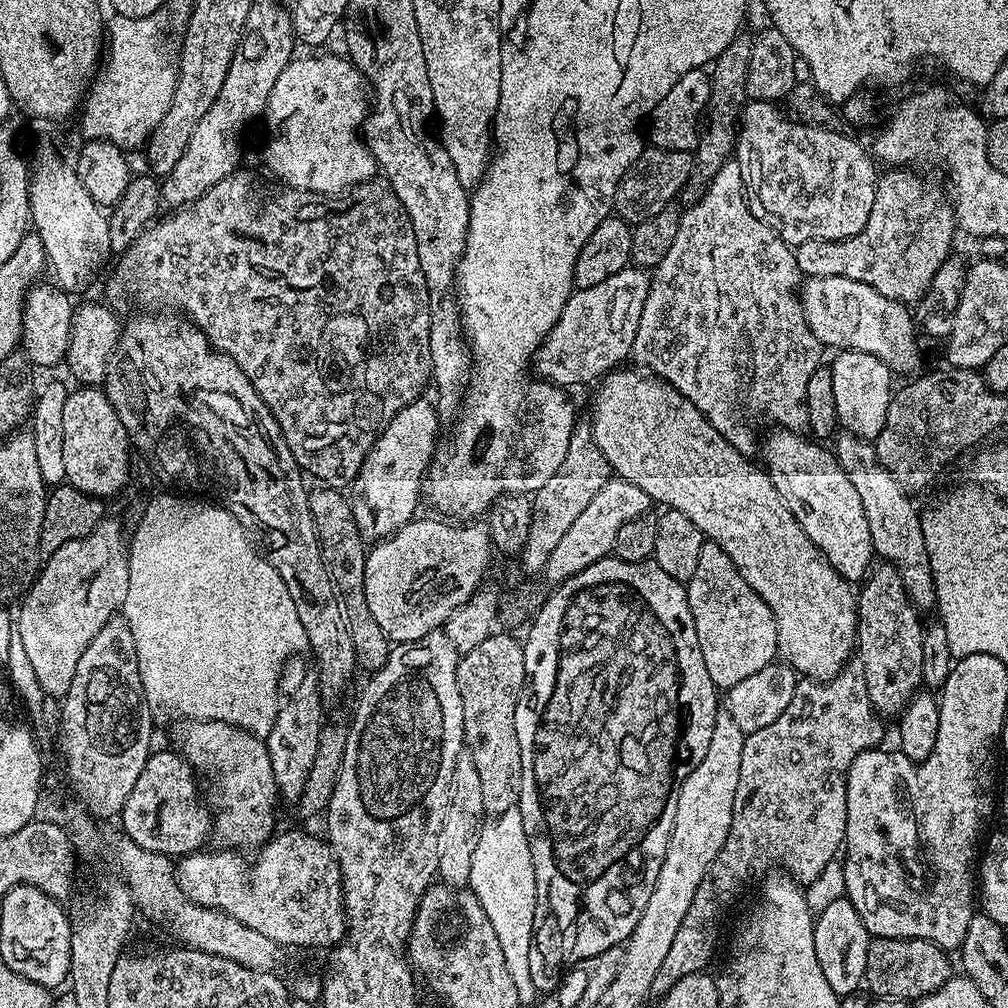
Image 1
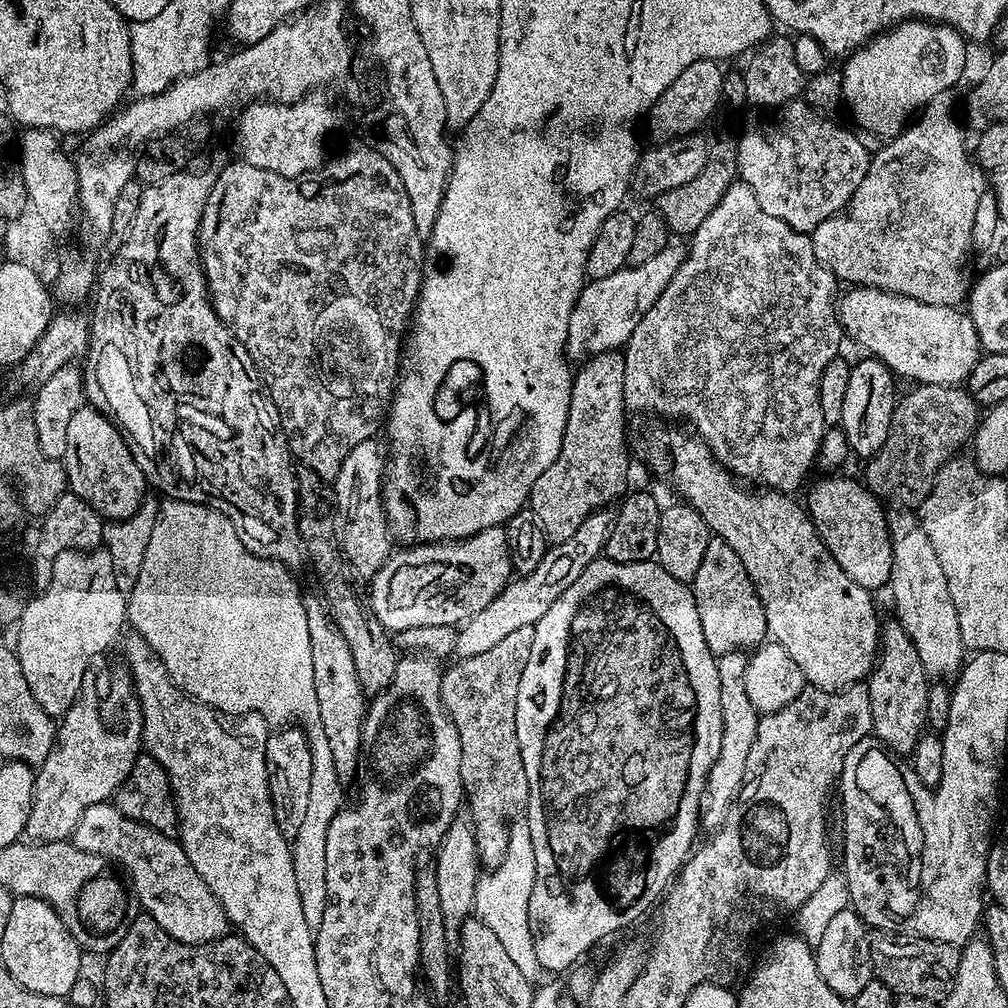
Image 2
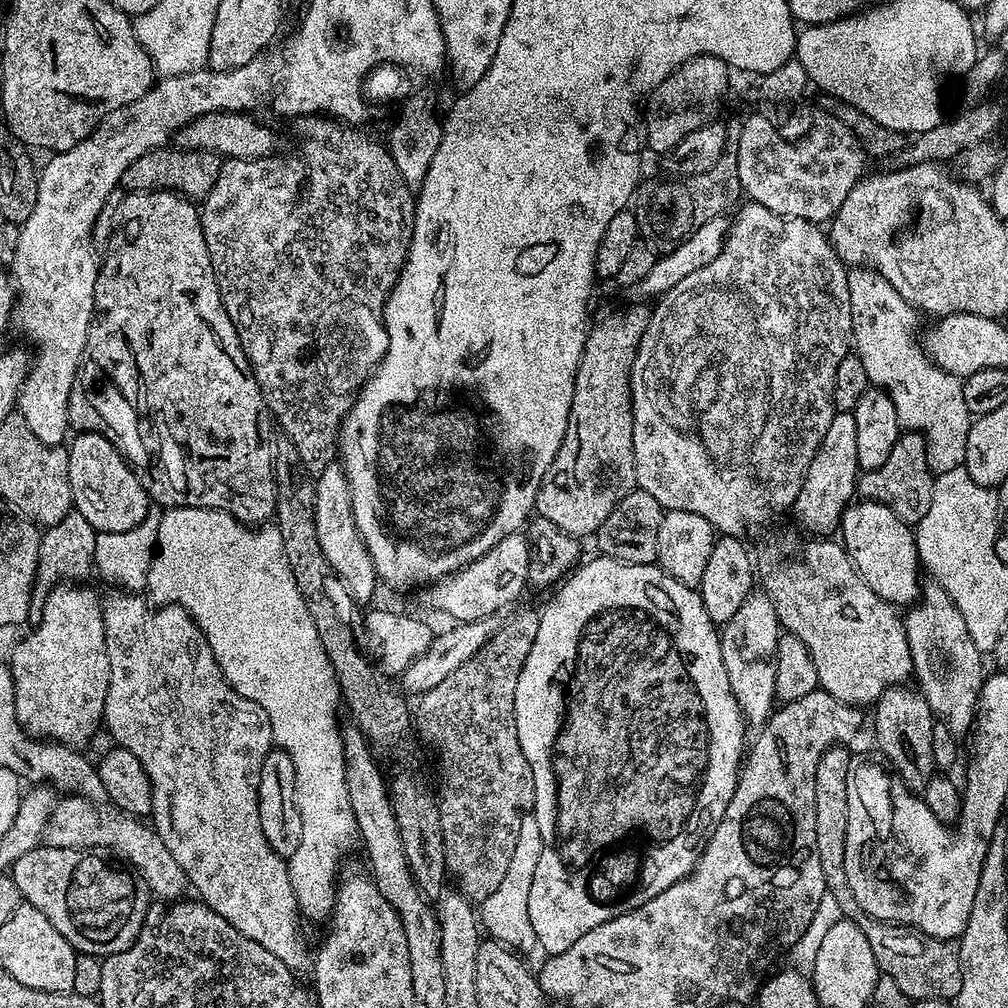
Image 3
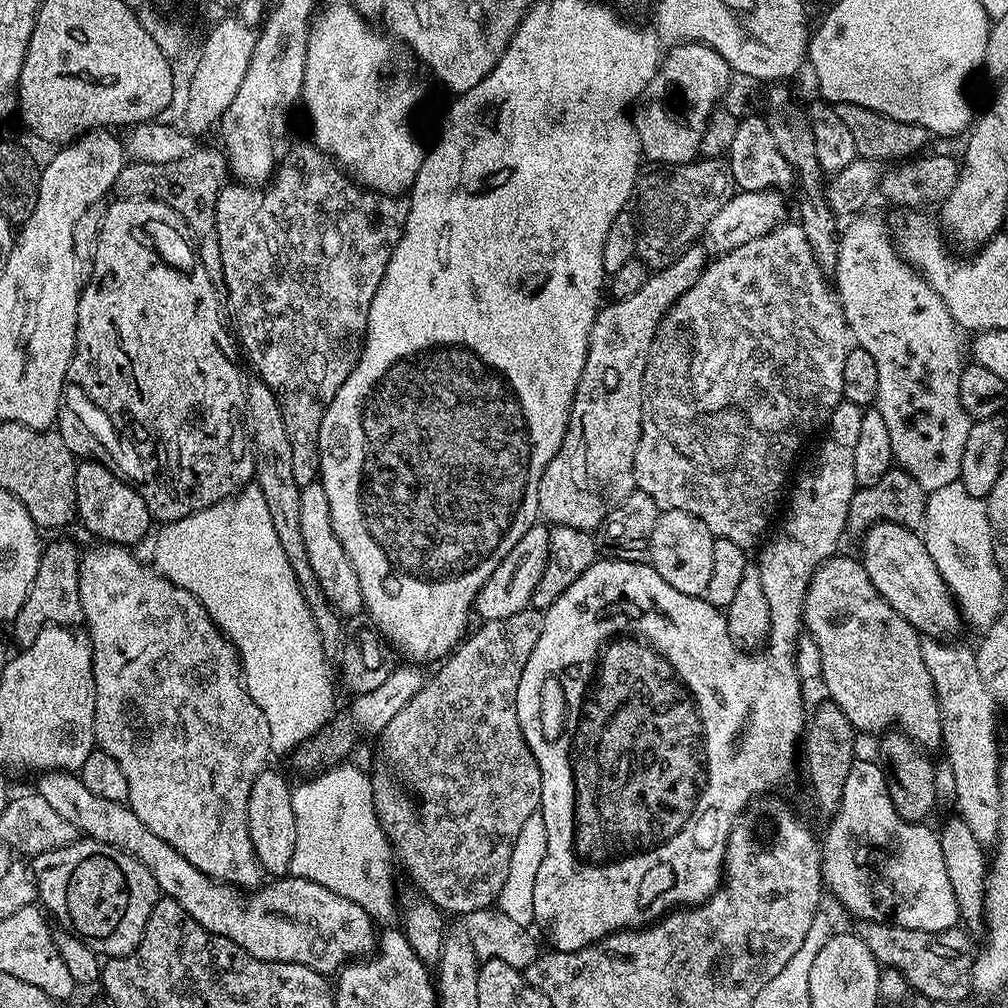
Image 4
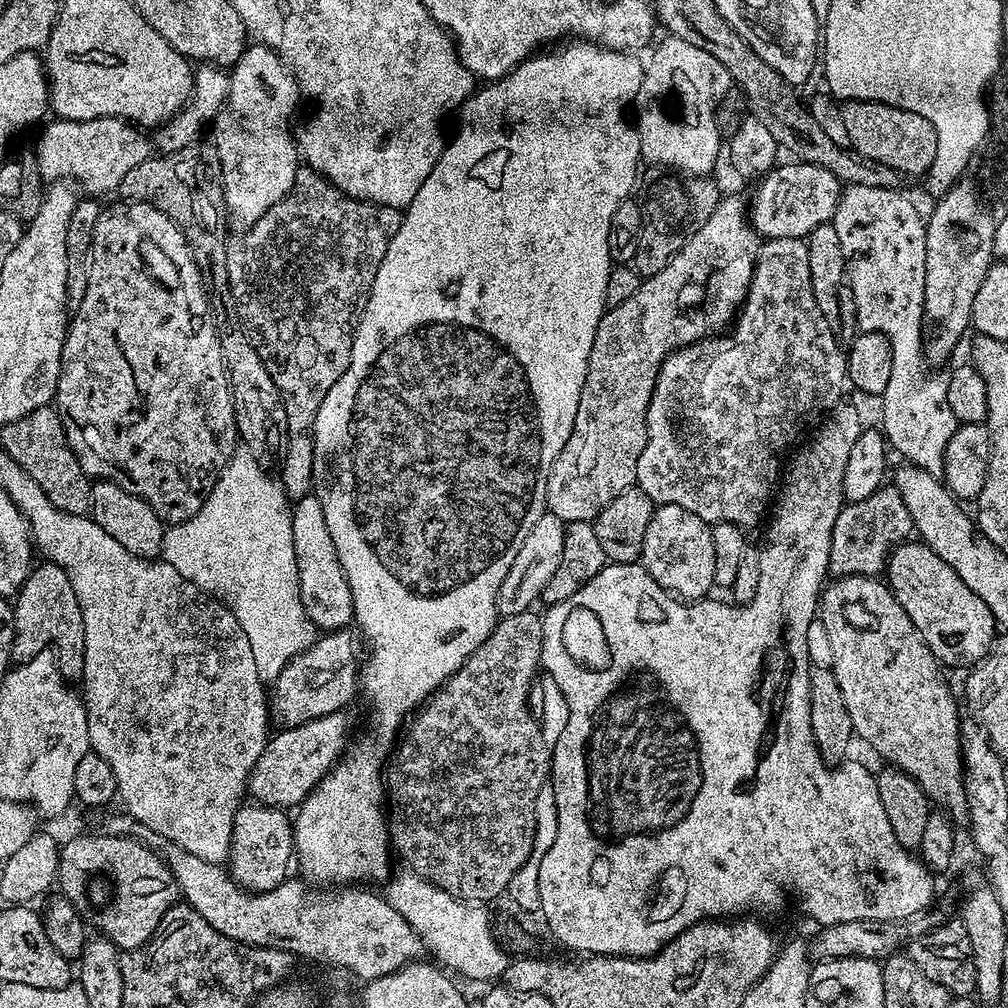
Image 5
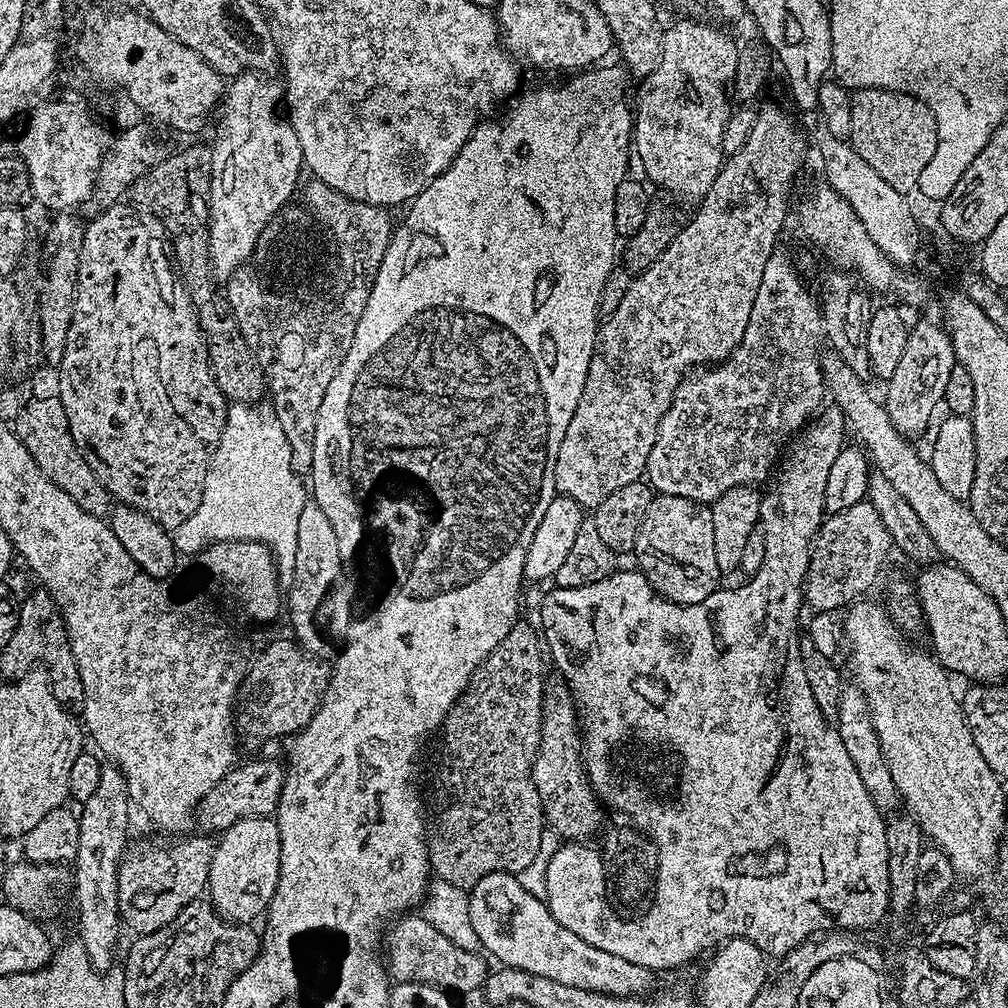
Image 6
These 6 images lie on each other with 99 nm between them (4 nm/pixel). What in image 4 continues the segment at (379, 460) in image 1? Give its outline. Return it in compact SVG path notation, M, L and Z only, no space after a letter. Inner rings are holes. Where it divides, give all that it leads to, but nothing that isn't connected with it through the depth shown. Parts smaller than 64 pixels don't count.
M318 482L300 490L298 515L302 526L302 542L306 542L306 558L310 558L310 570L314 570L320 591L341 617L363 613L364 599L362 586L358 586L358 574L354 574L354 566L350 566L350 558L346 550L342 550L342 542L338 542L338 534L334 532L330 518L330 502L326 502L326 490Z

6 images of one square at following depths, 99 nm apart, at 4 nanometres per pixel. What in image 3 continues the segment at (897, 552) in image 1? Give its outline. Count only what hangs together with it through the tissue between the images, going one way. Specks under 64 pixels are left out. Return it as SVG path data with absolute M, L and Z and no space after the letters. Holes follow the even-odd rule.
M925 583L916 603L907 612L903 622L918 691L926 698L933 717L942 718L956 737L963 737L963 732L973 727L976 703L984 684L986 669L980 661L982 654L978 646L974 646L970 630L966 630L962 610L954 606L950 594L940 584Z

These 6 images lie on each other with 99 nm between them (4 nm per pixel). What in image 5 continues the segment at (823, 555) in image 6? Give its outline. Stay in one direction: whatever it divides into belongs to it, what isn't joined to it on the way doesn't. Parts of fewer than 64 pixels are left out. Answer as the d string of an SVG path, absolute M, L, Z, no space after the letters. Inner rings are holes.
M881 486L878 490L874 490L874 494L870 494L870 498L862 498L862 502L853 504L845 503L844 507L840 509L838 522L834 522L832 531L832 549L830 550L828 571L836 578L842 576L879 577L885 571L892 549L897 544L907 541L913 532L910 510L906 508L902 494L894 486Z

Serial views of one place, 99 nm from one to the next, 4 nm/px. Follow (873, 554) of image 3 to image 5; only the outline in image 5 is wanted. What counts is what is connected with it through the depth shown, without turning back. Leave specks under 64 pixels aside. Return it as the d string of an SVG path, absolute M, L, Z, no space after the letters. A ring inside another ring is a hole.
M901 542L892 549L886 565L886 583L896 601L910 614L910 622L922 634L926 646L941 665L977 664L990 650L998 625L990 606L958 578L958 574L923 542Z

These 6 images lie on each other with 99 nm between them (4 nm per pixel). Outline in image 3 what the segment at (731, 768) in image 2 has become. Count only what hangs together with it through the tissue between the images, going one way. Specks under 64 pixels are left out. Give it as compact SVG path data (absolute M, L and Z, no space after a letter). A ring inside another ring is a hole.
M753 590L738 606L734 618L730 618L719 629L722 646L722 662L726 666L726 676L730 678L730 688L738 702L744 719L749 725L763 725L774 711L776 696L776 651L782 629L774 602L763 590Z

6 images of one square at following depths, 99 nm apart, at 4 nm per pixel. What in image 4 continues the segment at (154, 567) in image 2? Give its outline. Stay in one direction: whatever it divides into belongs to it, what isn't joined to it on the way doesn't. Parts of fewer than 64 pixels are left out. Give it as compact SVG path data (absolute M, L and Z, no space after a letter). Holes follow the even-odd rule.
M255 486L246 487L227 500L219 500L214 506L181 520L169 520L161 528L164 529L155 533L157 545L153 561L156 571L174 582L174 586L190 590L190 594L206 606L210 618L236 647L244 688L262 714L266 714L272 752L295 752L332 723L338 705L336 692L332 689L332 676L328 673L329 657L324 654L318 626L314 626L310 606L306 606L306 598L302 598L286 550L282 550L282 542L278 542L262 490ZM341 762L327 770L321 771L319 774L313 775L311 778L304 778L310 780L304 780L300 785L297 783L293 787L292 805L294 806L294 826L296 827L296 833L294 834L294 858L290 858L288 871L291 875L298 878L306 878L310 882L318 882L318 886L326 886L326 890L330 890L334 894L342 894L342 898L350 898L350 902L358 902L358 906L362 906L362 910L366 910L369 916L375 918L377 921L388 920L392 916L392 860L394 849L389 844L388 835L382 830L380 820L377 818L376 811L374 810L371 775L365 769L363 772L362 769L355 768L354 765L348 763L352 762Z

